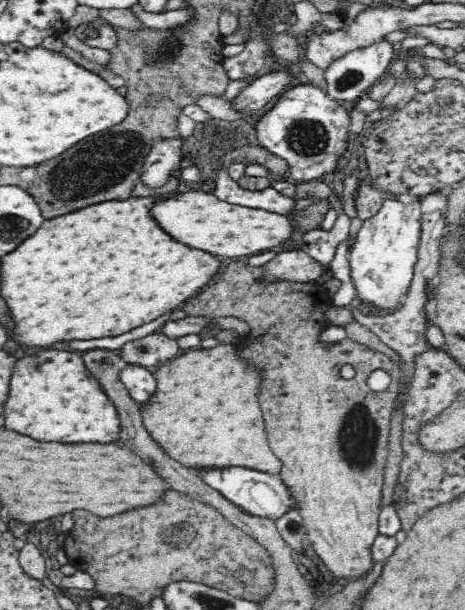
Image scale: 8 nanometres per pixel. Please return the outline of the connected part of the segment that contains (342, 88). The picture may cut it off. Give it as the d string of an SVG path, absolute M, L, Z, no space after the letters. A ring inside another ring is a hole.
M377 41L371 45L363 45L347 51L345 55L331 61L324 70L325 93L335 101L354 101L367 97L372 87L383 77L391 66L393 48L390 42Z

